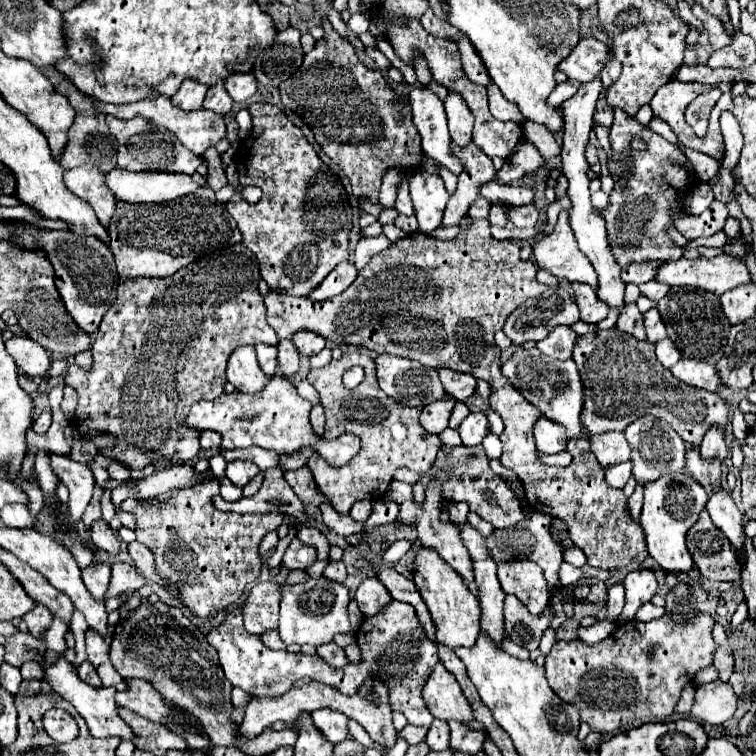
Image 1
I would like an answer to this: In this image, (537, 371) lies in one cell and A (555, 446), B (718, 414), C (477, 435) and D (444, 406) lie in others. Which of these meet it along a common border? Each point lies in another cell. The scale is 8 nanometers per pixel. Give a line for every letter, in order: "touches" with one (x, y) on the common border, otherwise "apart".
A: touches (556, 422)
B: touches (583, 396)
C: apart
D: apart

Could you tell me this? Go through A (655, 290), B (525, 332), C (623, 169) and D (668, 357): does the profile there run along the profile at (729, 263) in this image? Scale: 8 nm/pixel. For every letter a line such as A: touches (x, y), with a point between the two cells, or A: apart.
A: touches (662, 282)
B: apart
C: touches (669, 260)
D: apart

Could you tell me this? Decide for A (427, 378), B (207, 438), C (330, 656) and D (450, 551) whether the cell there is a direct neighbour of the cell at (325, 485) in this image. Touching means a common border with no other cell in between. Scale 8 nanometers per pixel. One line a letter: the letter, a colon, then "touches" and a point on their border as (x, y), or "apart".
A: touches (387, 394)
B: apart
C: apart
D: touches (387, 487)

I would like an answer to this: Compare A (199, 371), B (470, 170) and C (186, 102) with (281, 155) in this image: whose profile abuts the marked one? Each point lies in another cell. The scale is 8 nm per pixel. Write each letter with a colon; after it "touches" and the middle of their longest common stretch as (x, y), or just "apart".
A: touches (253, 255)
B: apart
C: apart

